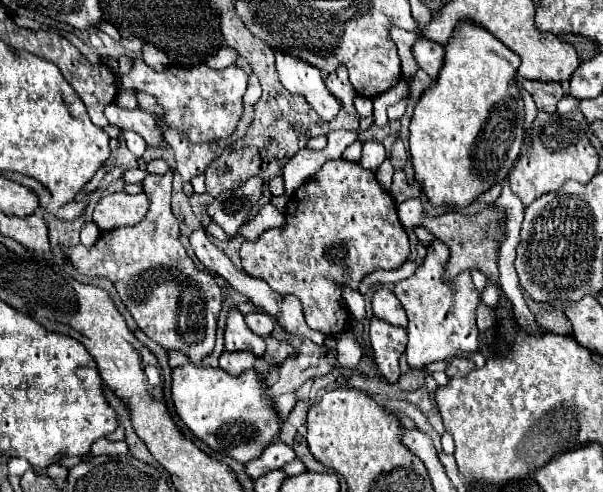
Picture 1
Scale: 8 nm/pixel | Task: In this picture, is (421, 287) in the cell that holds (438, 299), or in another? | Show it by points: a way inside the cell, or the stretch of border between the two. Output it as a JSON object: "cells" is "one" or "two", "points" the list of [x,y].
{"cells":"one","points":[[432,287]]}

